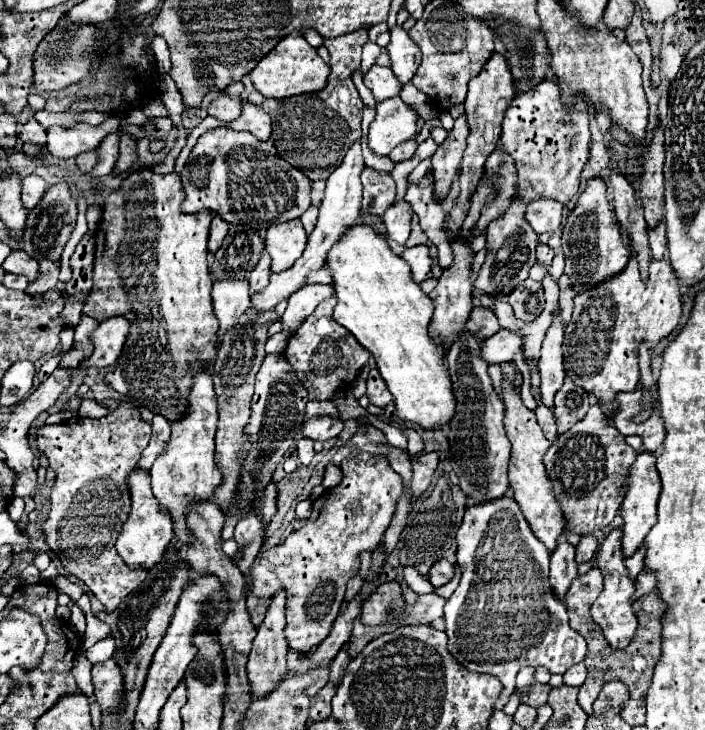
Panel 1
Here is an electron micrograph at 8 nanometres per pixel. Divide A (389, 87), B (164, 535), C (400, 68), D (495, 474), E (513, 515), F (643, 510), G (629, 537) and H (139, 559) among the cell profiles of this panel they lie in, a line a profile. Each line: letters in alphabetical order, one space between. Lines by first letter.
A
B H
C
D
E
F G

